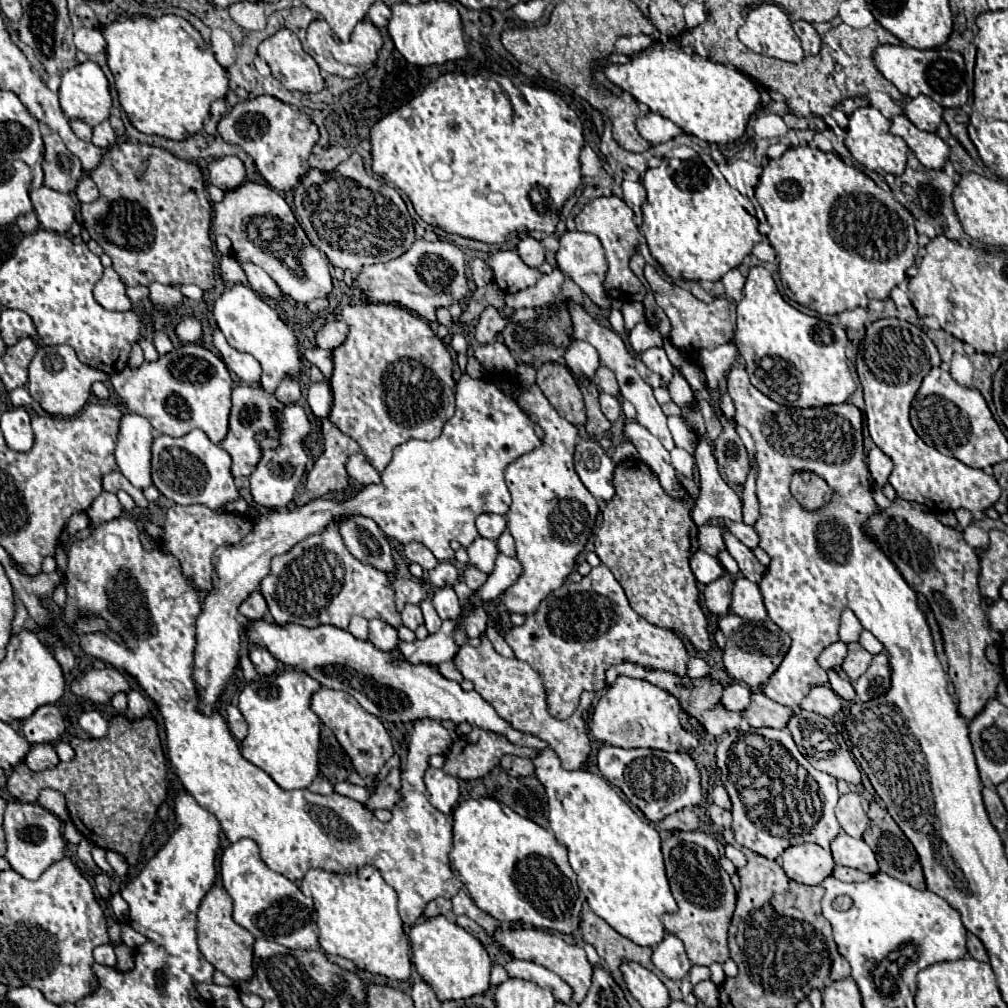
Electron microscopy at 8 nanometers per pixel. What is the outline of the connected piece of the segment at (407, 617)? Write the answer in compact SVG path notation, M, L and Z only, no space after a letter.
M407 604L401 614L403 614L403 624L405 624L409 630L417 630L417 626L423 624L421 608L415 606L415 604Z

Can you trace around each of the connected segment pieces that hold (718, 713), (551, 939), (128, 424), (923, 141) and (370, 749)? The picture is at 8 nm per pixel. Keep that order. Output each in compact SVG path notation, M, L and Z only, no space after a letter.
M622 662L621 664L611 666L611 668L607 670L606 683L611 685L619 675L645 679L656 686L667 689L671 694L675 694L675 698L681 702L683 710L685 710L687 714L695 716L695 718L703 724L703 728L705 728L709 734L713 734L713 736L721 736L721 734L725 734L725 732L729 732L729 730L739 728L741 714L727 710L727 708L721 704L723 686L721 686L717 680L713 680L711 676L695 678L691 684L681 684L681 682L678 682L675 675L671 673L659 670L648 670L630 662Z
M497 928L495 930L495 942L505 950L509 952L513 958L519 958L519 960L529 960L529 962L535 962L535 964L541 964L549 970L553 970L555 974L559 974L571 988L573 988L573 1002L581 1004L589 986L591 986L591 974L593 974L593 968L585 956L585 950L577 944L567 944L563 938L551 934L551 932L545 932L545 930L539 930L539 928Z
M125 414L119 424L115 458L121 474L139 490L151 486L151 424L139 414Z
M903 114L891 118L891 124L893 124L891 132L901 136L907 142L907 146L915 152L915 156L923 166L931 170L941 170L945 166L945 162L949 160L951 148L937 134L915 128Z
M321 688L319 692L313 694L311 708L321 718L321 722L327 728L331 728L331 732L335 734L335 738L339 740L339 744L343 746L343 750L351 758L351 764L361 778L377 776L381 772L381 768L387 764L387 760L395 754L393 744L391 744L391 736L385 730L385 726L381 724L381 720L377 716L369 714L367 710L363 710L359 706L359 702L355 698L351 698L347 692Z

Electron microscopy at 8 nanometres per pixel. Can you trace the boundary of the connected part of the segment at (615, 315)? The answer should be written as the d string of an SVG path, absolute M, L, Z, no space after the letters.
M612 309L609 313L609 322L613 330L620 335L625 335L626 331L621 311Z

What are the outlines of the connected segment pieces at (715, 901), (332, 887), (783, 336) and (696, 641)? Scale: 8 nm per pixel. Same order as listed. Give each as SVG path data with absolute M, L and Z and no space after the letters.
M673 832L663 842L663 856L671 892L679 906L677 912L663 914L663 926L683 940L687 956L693 964L723 964L729 958L727 928L731 924L737 894L733 890L729 874L719 864L721 856L715 840L703 832Z
M373 866L357 868L355 874L335 874L311 868L301 892L311 896L319 914L319 944L327 954L347 958L361 970L381 974L389 980L407 980L411 976L411 946L403 932L397 912L397 894Z
M763 266L751 268L743 298L737 304L737 334L733 338L747 362L751 384L783 406L813 408L843 404L855 392L845 348L849 344L843 328L807 316L789 306Z
M625 458L621 460L617 466L615 466L615 478L613 478L613 486L615 486L615 498L611 502L607 502L607 510L603 512L603 522L601 522L601 528L595 536L595 554L599 556L599 560L613 572L613 576L619 580L619 584L623 586L629 602L631 602L631 608L643 616L647 622L659 626L659 628L667 628L667 630L673 630L677 634L683 634L697 652L707 652L711 648L711 640L709 640L709 634L707 634L707 620L705 620L705 614L701 610L701 604L699 604L699 588L697 588L697 578L693 576L691 568L689 568L689 558L693 556L693 552L697 550L697 526L691 518L691 502L693 498L689 498L687 502L675 502L675 498L671 498L661 486L659 486L659 478L655 478L655 474L651 474L651 468L641 460L641 458Z

